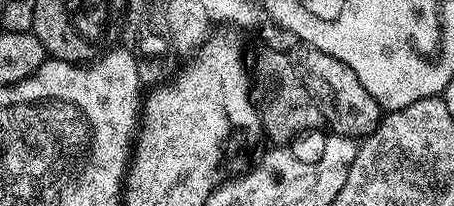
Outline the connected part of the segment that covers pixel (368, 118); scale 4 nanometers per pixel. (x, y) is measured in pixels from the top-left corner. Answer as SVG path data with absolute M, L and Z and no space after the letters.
M299 47L293 60L293 69L304 87L315 100L315 106L323 112L326 124L331 124L330 132L341 137L362 139L379 126L381 110L379 104L361 87L361 79L353 75L345 63L325 55L325 51L317 51L310 47Z

